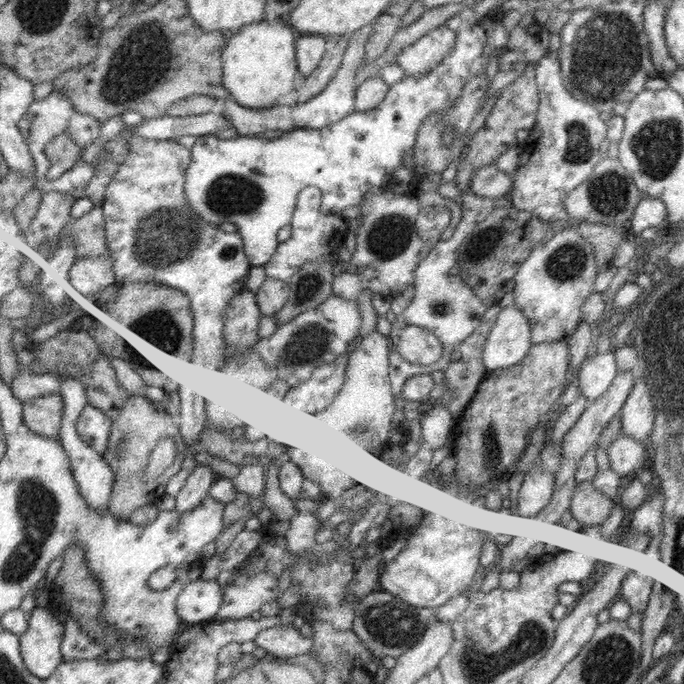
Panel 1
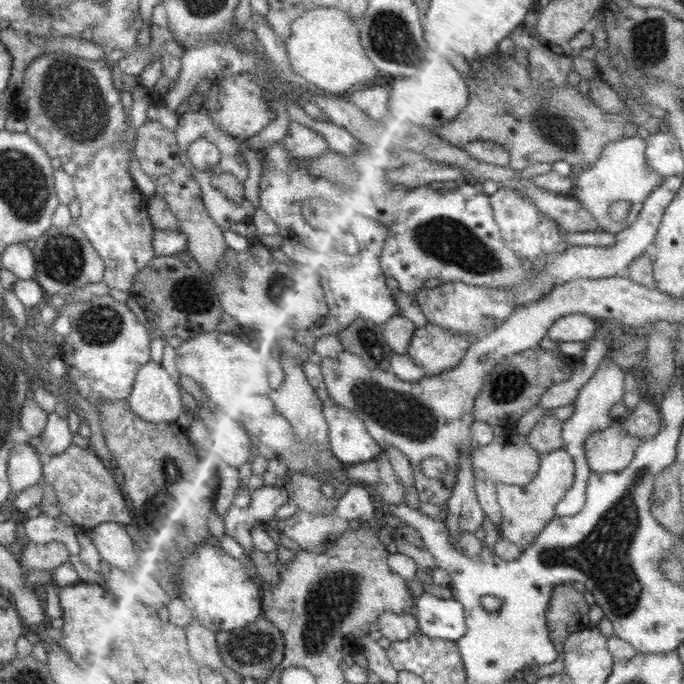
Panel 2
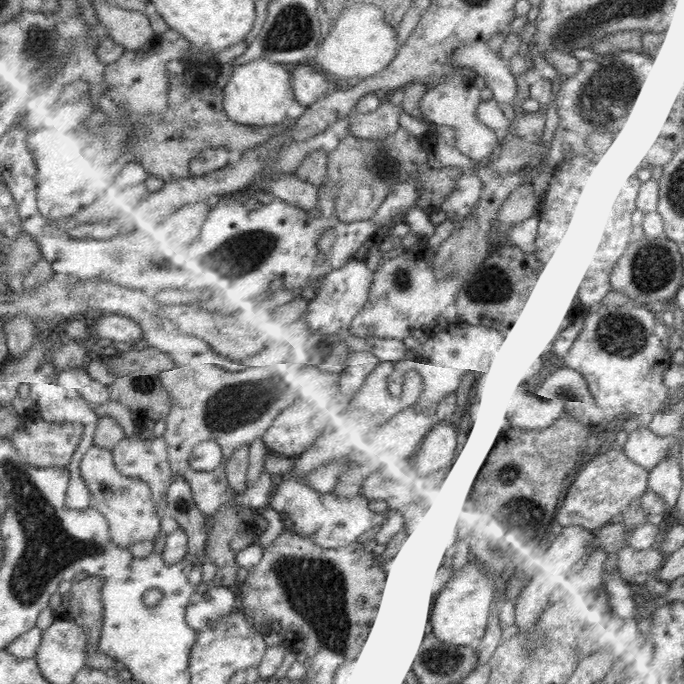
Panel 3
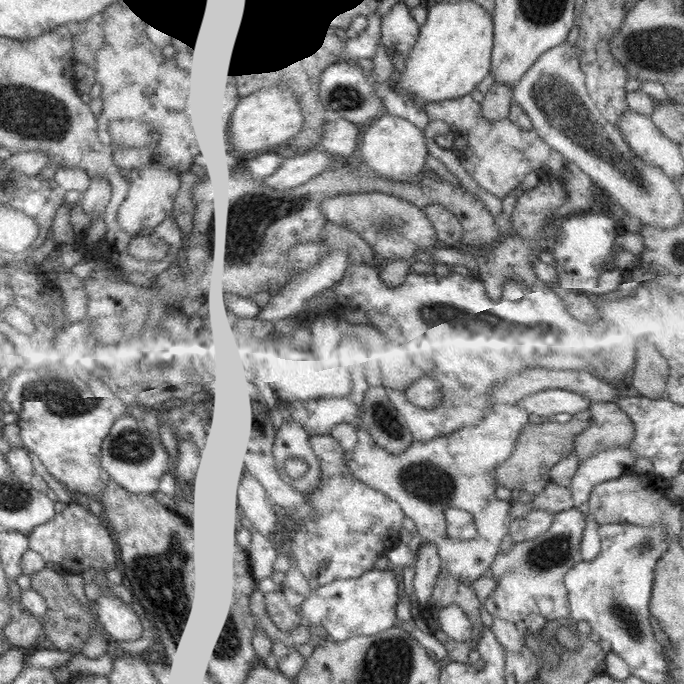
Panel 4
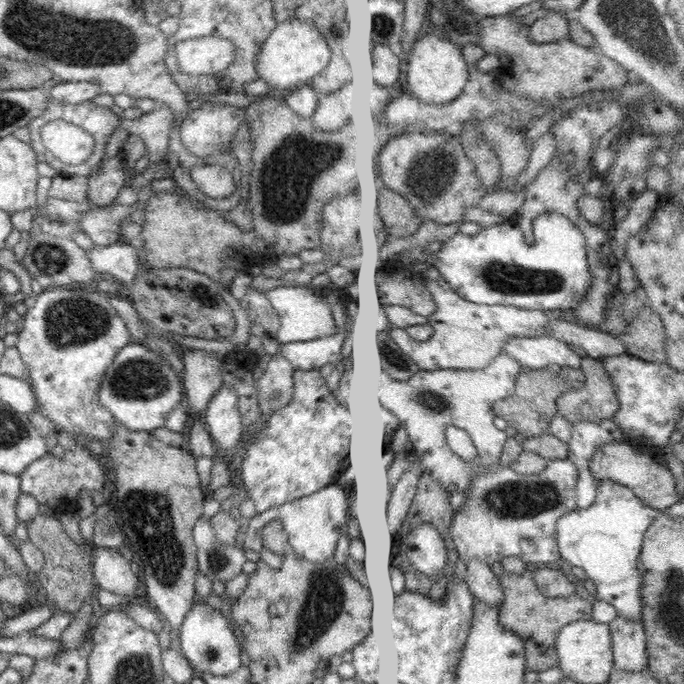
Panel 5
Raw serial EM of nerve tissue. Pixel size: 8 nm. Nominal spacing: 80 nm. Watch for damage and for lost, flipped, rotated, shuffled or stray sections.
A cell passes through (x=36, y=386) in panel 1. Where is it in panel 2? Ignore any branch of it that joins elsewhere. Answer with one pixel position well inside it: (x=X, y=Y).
(x=645, y=421)

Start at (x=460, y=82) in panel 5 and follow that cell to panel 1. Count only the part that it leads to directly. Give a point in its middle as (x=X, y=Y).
(x=259, y=65)

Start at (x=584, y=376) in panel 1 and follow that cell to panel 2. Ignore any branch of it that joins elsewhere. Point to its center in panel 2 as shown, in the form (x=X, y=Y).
(x=55, y=439)

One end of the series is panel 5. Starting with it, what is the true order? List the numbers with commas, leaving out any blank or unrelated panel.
5, 4, 3, 2, 1

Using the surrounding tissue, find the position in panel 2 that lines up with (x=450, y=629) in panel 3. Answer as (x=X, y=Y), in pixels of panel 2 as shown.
(x=237, y=618)

